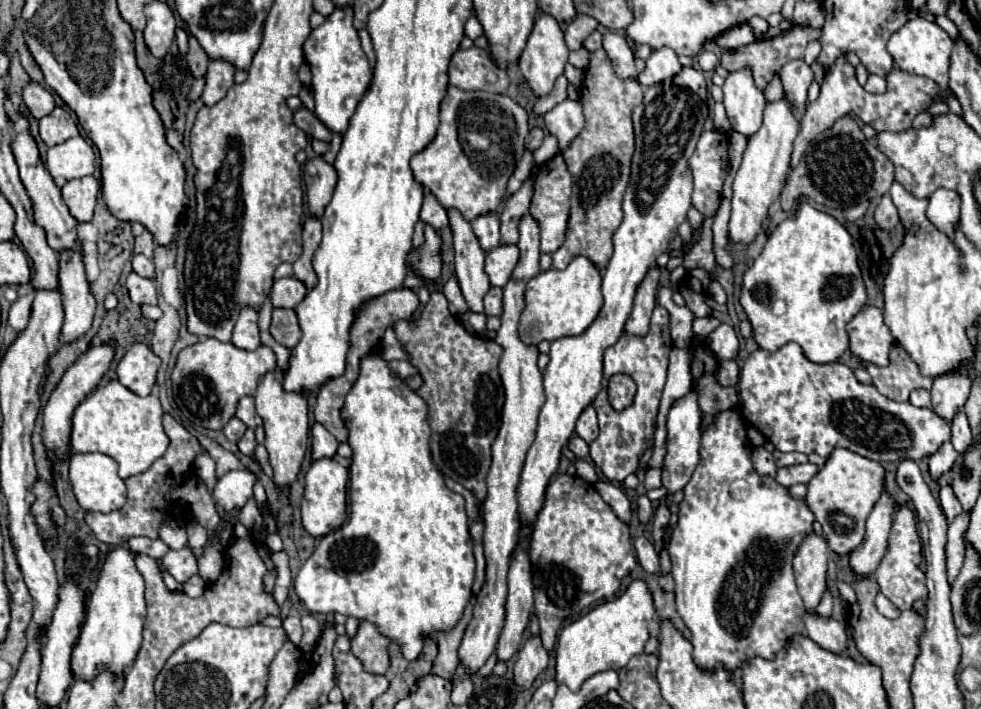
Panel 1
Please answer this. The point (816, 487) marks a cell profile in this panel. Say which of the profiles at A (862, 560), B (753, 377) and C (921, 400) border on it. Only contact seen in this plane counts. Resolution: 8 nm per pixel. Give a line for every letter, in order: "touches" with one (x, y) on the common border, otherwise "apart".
A: touches (865, 522)
B: touches (855, 452)
C: apart

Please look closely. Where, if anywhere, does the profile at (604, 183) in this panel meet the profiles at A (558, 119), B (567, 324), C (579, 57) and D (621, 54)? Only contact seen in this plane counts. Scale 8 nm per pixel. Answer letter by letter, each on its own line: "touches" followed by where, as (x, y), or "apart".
A: touches (582, 128)
B: touches (582, 255)
C: touches (587, 61)
D: touches (614, 70)

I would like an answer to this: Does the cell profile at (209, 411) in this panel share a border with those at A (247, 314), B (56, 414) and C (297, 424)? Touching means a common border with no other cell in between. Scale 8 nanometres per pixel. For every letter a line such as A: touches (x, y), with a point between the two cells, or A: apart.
A: touches (244, 349)
B: apart
C: touches (261, 377)

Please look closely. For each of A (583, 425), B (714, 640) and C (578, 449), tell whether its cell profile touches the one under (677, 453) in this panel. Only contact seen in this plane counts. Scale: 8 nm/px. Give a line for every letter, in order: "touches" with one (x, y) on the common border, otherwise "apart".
A: apart
B: touches (697, 463)
C: apart

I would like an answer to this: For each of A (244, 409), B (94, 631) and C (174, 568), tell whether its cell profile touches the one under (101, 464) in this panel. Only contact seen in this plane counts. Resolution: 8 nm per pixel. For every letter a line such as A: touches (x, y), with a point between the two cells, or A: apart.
A: apart
B: apart
C: apart

